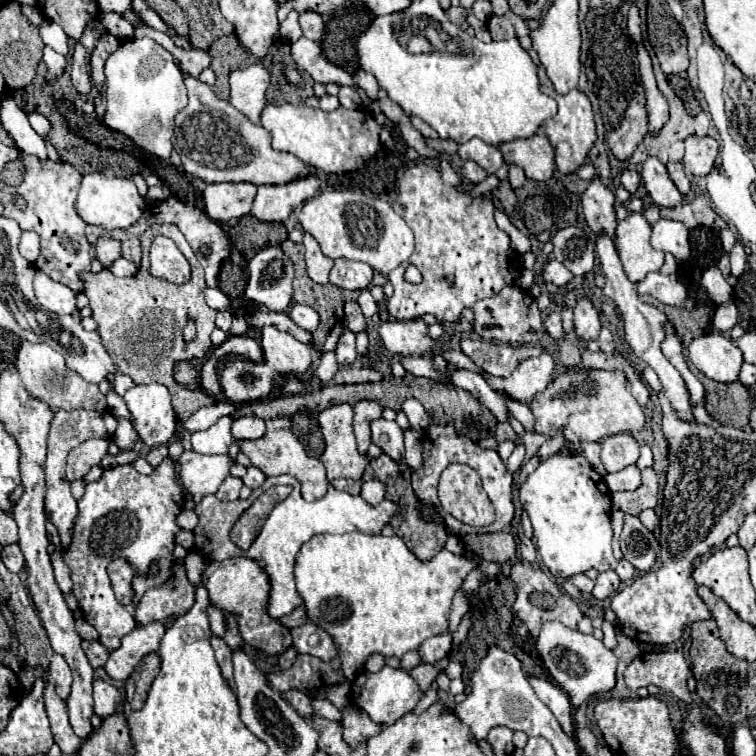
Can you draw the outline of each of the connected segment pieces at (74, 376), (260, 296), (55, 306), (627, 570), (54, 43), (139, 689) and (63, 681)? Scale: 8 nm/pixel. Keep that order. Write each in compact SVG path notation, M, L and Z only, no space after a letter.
M22 341L16 355L16 367L20 371L20 377L26 385L26 389L34 395L44 399L54 411L74 411L74 409L94 409L94 411L106 411L108 403L106 397L100 393L98 385L86 383L78 373L68 369L64 357L54 351L46 343L30 343Z
M262 247L250 261L250 281L246 285L246 297L266 305L270 311L286 311L292 301L294 263L276 247Z
M36 269L36 273L34 273L34 291L36 291L38 303L46 311L52 311L56 315L70 315L76 309L78 293L62 283L56 283L40 269Z
M622 559L614 571L618 573L618 577L620 577L622 583L628 583L628 581L632 581L636 577L636 569L626 559Z
M46 19L42 23L42 27L40 27L40 35L42 35L42 39L44 39L44 43L48 47L52 47L54 51L58 51L62 55L68 55L68 37L62 31L60 25L56 25L50 19Z
M148 653L142 657L142 661L136 665L132 675L126 679L126 705L132 711L138 711L148 697L148 689L154 681L154 677L160 673L160 657L158 653Z
M54 653L54 657L50 659L50 669L48 669L50 679L56 683L56 693L66 699L70 685L72 685L72 675L70 675L70 667L66 663L66 659L58 653Z

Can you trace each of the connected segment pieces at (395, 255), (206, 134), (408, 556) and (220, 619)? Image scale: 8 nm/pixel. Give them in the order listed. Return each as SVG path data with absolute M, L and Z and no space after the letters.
M358 187L322 191L304 203L298 221L320 243L324 255L364 261L382 275L408 261L414 251L414 233L406 221L394 213L389 202L377 195L367 197Z
M184 73L184 83L188 89L188 105L176 115L176 135L172 139L174 149L182 157L184 171L206 183L240 183L248 181L254 185L268 183L288 183L300 175L312 171L310 165L296 159L292 153L272 151L270 135L262 125L246 119L228 101L218 99L206 83Z
M358 531L342 535L314 535L296 557L296 589L304 599L304 607L312 623L324 627L340 647L342 673L348 683L352 683L362 671L364 661L372 653L384 657L402 657L410 649L420 649L420 645L440 635L448 629L448 617L452 607L452 597L460 589L464 577L480 565L480 559L466 559L454 555L446 549L436 553L428 561L420 561L402 539L384 535L366 535Z
M210 605L208 607L208 619L210 619L210 627L212 627L212 631L214 631L214 635L224 635L224 631L226 631L226 623L224 623L224 613L222 613L222 609L218 609L216 605Z

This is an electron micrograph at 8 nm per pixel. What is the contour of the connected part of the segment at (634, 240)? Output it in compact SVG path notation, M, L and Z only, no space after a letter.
M630 213L616 227L618 255L632 283L642 281L652 271L660 271L664 265L666 253L650 245L650 231L652 227L642 213Z

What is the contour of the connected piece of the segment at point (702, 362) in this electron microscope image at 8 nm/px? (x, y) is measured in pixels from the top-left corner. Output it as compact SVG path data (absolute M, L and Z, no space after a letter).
M720 333L696 337L688 345L688 357L698 371L718 383L738 381L740 367L744 363L742 351L736 347L736 343Z

